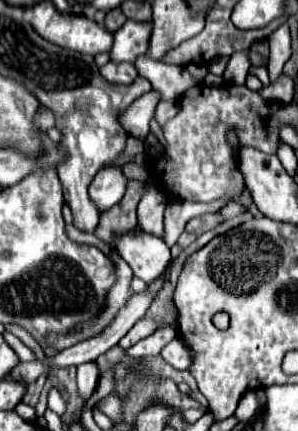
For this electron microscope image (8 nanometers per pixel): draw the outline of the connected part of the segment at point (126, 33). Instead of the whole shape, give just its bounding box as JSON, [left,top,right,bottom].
[110,19,150,63]

